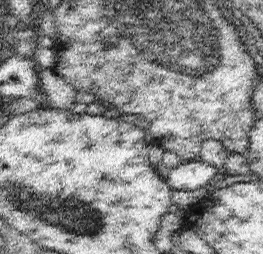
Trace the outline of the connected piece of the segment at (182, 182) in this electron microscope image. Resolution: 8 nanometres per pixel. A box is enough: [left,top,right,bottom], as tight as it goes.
[168,160,222,190]

